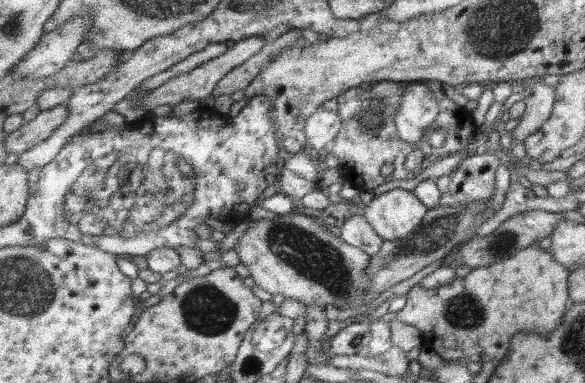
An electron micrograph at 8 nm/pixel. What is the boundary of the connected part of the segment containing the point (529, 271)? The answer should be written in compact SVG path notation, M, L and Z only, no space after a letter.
M526 246L502 257L500 262L472 268L464 277L456 277L446 286L427 289L416 283L410 286L405 295L405 304L400 310L380 316L377 320L388 322L395 319L415 326L419 332L418 345L434 349L444 361L460 361L467 366L476 367L484 361L502 360L510 348L510 338L516 332L548 336L554 328L558 328L567 308L567 278L568 271L552 258L548 250Z

